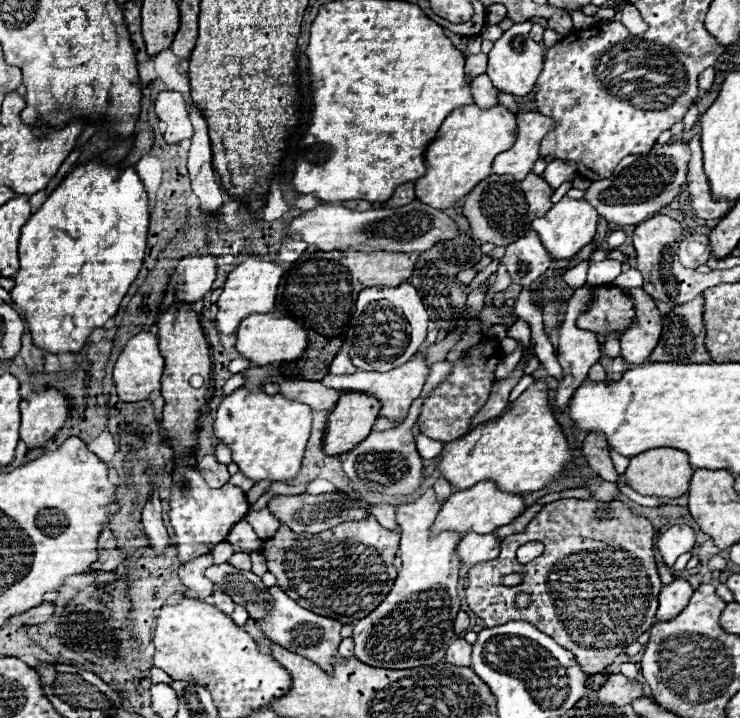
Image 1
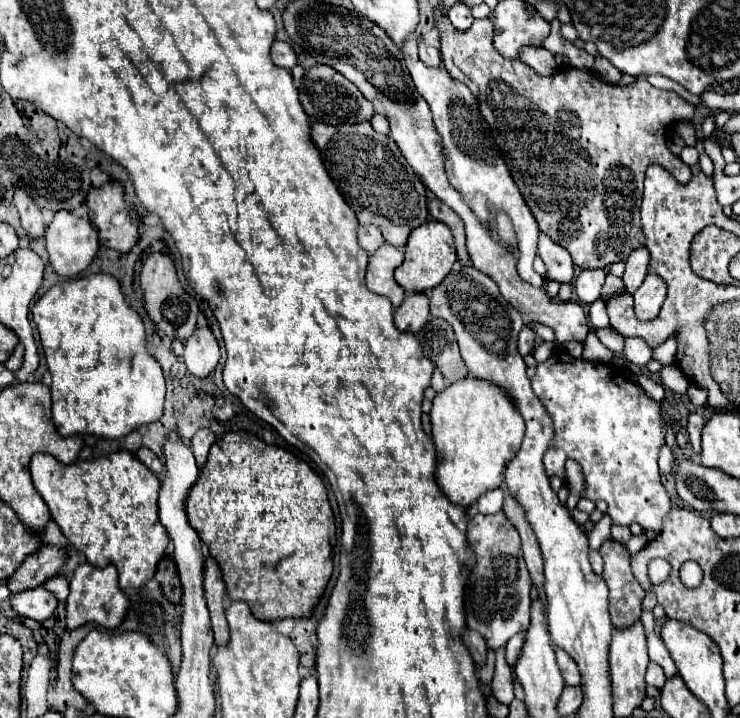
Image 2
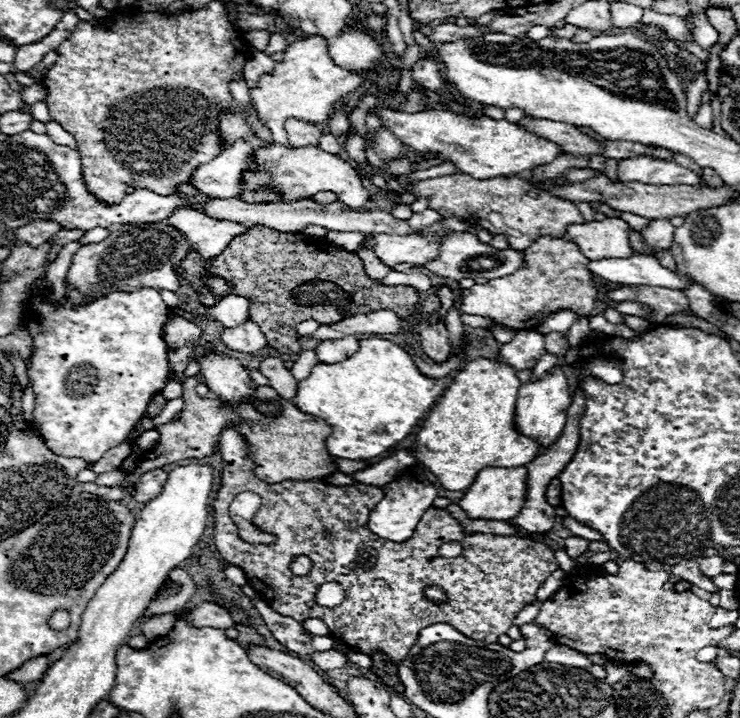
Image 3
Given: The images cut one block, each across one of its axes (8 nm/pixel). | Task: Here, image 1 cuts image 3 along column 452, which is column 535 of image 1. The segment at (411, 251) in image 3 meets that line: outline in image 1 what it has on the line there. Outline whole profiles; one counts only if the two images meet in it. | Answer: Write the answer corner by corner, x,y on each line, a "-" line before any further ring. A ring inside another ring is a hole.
564,196
548,210
548,214
544,214
542,218
534,218
532,228
538,232
550,256
556,260
562,260
562,258
576,256
588,242
592,242
592,238
596,236
596,224
598,224
598,212
594,206
590,206
584,200
574,200

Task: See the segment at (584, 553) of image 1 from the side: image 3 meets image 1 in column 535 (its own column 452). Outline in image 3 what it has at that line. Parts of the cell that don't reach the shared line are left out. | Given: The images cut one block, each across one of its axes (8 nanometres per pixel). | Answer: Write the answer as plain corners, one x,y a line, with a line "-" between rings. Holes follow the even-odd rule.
232,428
222,432
218,452
222,456
222,474
220,474
220,490
216,492
216,498
212,502
212,510
214,510
212,514
216,524
214,544
220,556
226,562
244,570
248,584
256,588
256,592
274,612
278,612
280,616
294,618
298,622
320,618
322,622
326,622
332,636
338,636
340,642
344,642
348,648
356,652
362,654
384,652
392,662
400,662
408,654
420,630
434,622
446,622
472,640
482,640
486,644
496,642
498,636
506,634
506,630
512,626
512,618
522,610
522,604
530,602
530,598
536,598
536,590
540,588
540,584
554,570
558,570
554,550
544,542
534,542
530,538
520,538
520,536
494,536
494,534
464,536
460,524
446,510
436,510
436,508
426,510
412,538
400,544
386,542
384,538
372,534
366,526
370,510
378,504
378,500
382,500
384,494
382,488
368,486
368,484
330,486
322,480
288,480
280,484
266,484
254,476
254,464
248,458
248,448
242,436
-
242,492
256,492
262,498
262,506
254,514
252,522
264,532
274,534
276,536
274,544
248,544
238,536
238,526
230,520
228,506
-
326,530
330,530
332,536
326,536
324,534
-
452,540
458,540
462,544
464,548
462,556
440,558
438,548
-
300,554
308,556
312,562
312,568
306,576
296,576
290,570
290,564
-
326,582
340,582
346,590
346,600
336,608
322,608
314,602
318,588
-
426,584
440,584
448,592
448,602
444,606
426,602
424,600

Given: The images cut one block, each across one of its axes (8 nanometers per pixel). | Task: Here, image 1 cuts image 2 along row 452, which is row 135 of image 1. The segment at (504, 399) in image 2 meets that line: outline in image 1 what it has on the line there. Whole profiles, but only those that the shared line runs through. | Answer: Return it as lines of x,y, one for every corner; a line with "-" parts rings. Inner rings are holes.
476,104
454,110
440,126
434,142
426,150
426,176
414,182
416,198
436,210
452,208
460,198
492,172
494,158
516,142
516,114
504,106
482,110

